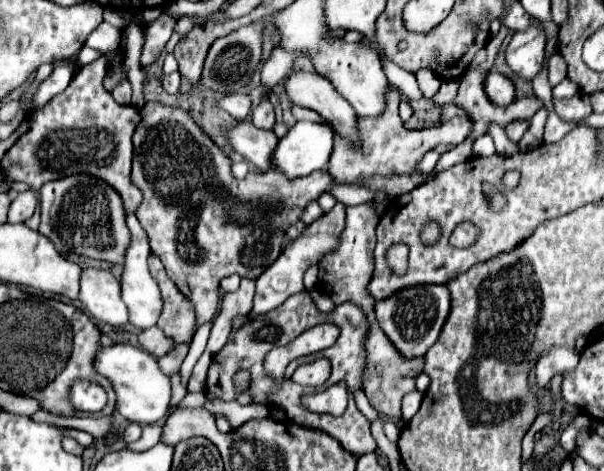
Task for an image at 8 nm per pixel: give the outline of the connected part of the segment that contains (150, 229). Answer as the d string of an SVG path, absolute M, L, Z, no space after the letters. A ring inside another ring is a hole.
M148 101L142 109L142 121L140 125L136 127L134 131L134 157L132 157L132 181L134 185L144 193L144 201L142 205L138 207L136 211L136 217L140 221L140 225L144 227L144 231L148 233L150 237L150 249L154 255L160 257L160 261L164 263L166 267L166 273L168 277L176 283L176 287L184 293L184 297L192 303L194 307L194 313L196 313L196 327L208 323L208 321L214 321L216 313L218 313L218 305L220 301L219 289L220 282L224 277L232 275L232 273L238 273L240 277L248 277L248 279L256 279L262 271L266 271L276 259L278 255L282 253L282 237L286 235L286 229L290 225L294 225L300 215L302 215L302 209L306 209L306 205L310 201L316 201L322 193L328 193L330 187L334 185L334 177L330 177L328 171L318 171L318 173L310 173L310 177L298 177L294 181L290 181L288 177L282 177L282 173L274 173L274 171L268 171L268 173L248 173L244 179L236 179L232 175L232 161L228 159L228 155L204 133L204 129L192 119L192 115L180 107L172 107L172 105L166 105L166 103L160 103L160 101ZM194 169L200 169L202 171L202 177L206 179L204 185L200 187L194 187Z

